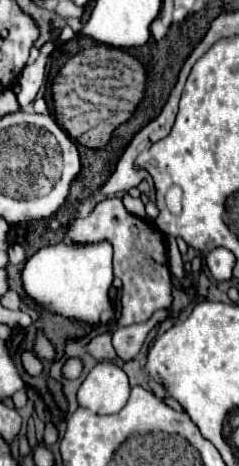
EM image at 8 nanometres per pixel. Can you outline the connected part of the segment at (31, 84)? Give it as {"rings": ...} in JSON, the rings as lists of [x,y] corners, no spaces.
{"rings":[[[46,42],[40,48],[42,48],[40,58],[37,58],[32,66],[25,66],[18,78],[18,84],[21,86],[18,103],[21,108],[28,106],[32,100],[36,99],[38,88],[44,82],[44,68],[46,68],[48,57],[54,51],[54,42]]]}

